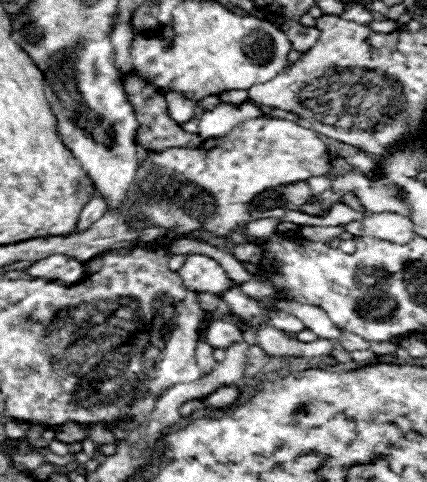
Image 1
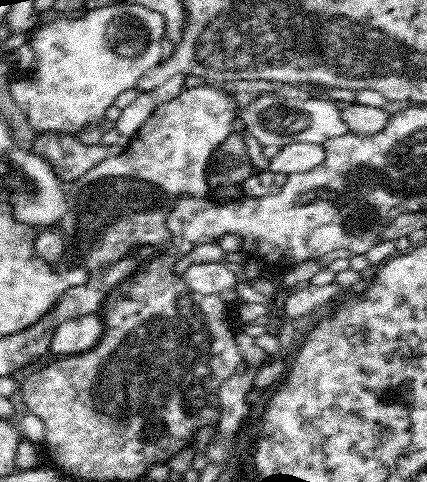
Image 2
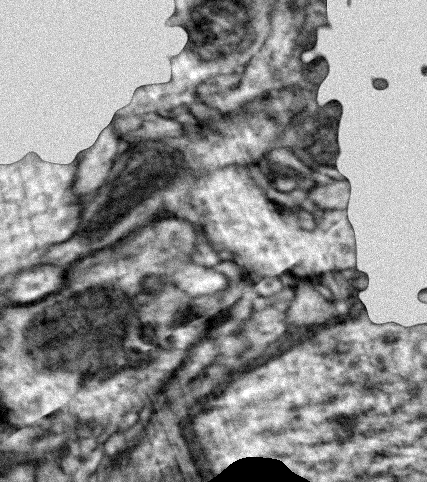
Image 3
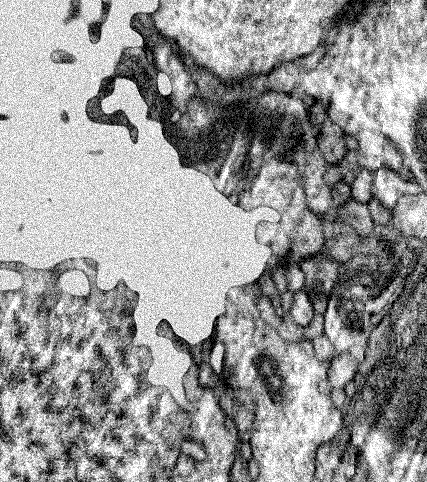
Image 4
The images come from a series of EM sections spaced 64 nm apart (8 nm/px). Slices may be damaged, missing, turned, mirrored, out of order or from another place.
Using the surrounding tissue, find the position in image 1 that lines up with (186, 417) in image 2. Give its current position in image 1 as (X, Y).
(120, 401)

